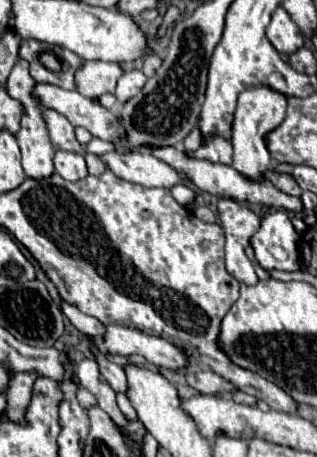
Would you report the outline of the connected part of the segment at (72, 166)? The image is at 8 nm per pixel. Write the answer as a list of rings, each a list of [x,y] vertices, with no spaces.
[[[55,151],[55,171],[67,181],[79,181],[87,175],[85,159],[81,153],[71,151]]]

